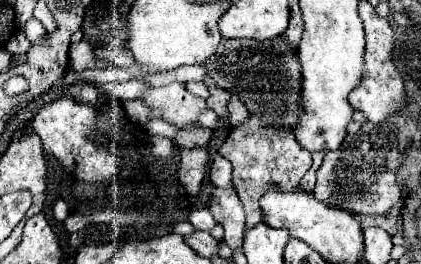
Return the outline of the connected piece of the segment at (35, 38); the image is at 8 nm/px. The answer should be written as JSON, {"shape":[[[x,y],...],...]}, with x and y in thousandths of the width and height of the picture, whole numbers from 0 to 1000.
{"shape":[[[74,68],[74,76],[64,83],[64,98],[55,106],[55,121],[64,129],[64,144],[69,144],[78,167],[112,167],[112,152],[116,152],[112,114],[107,114],[102,91],[97,91],[93,76],[83,76],[83,68]]]}

